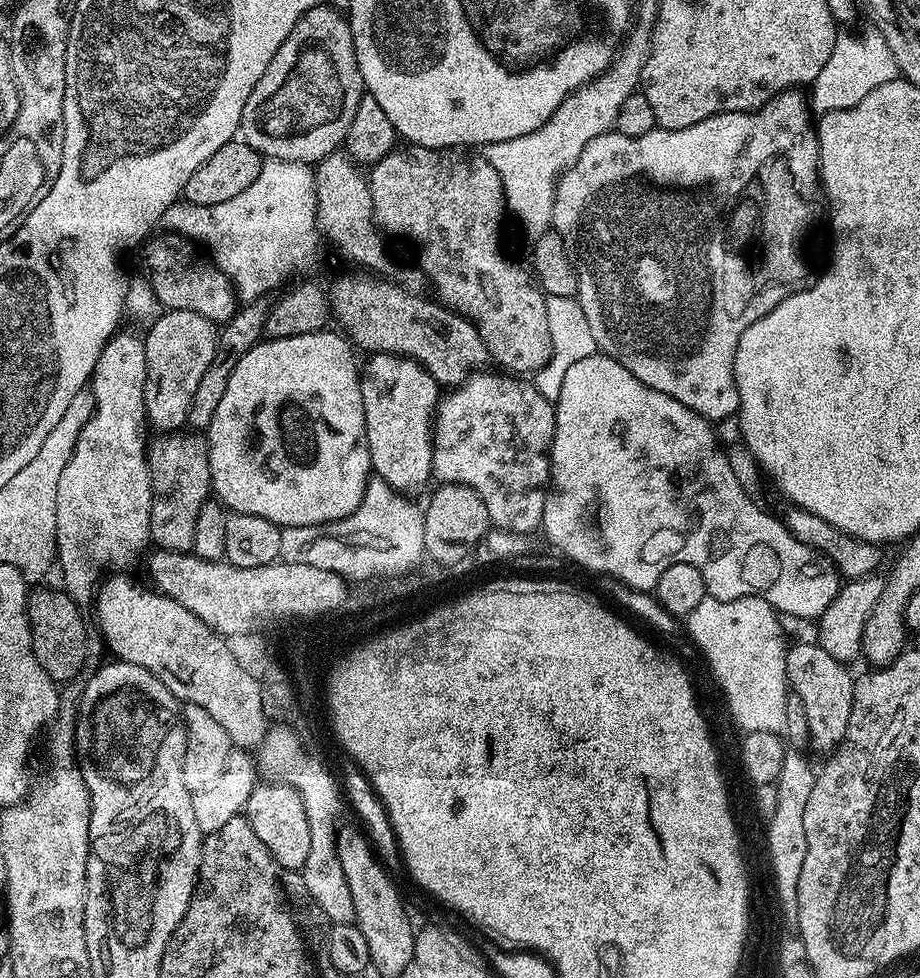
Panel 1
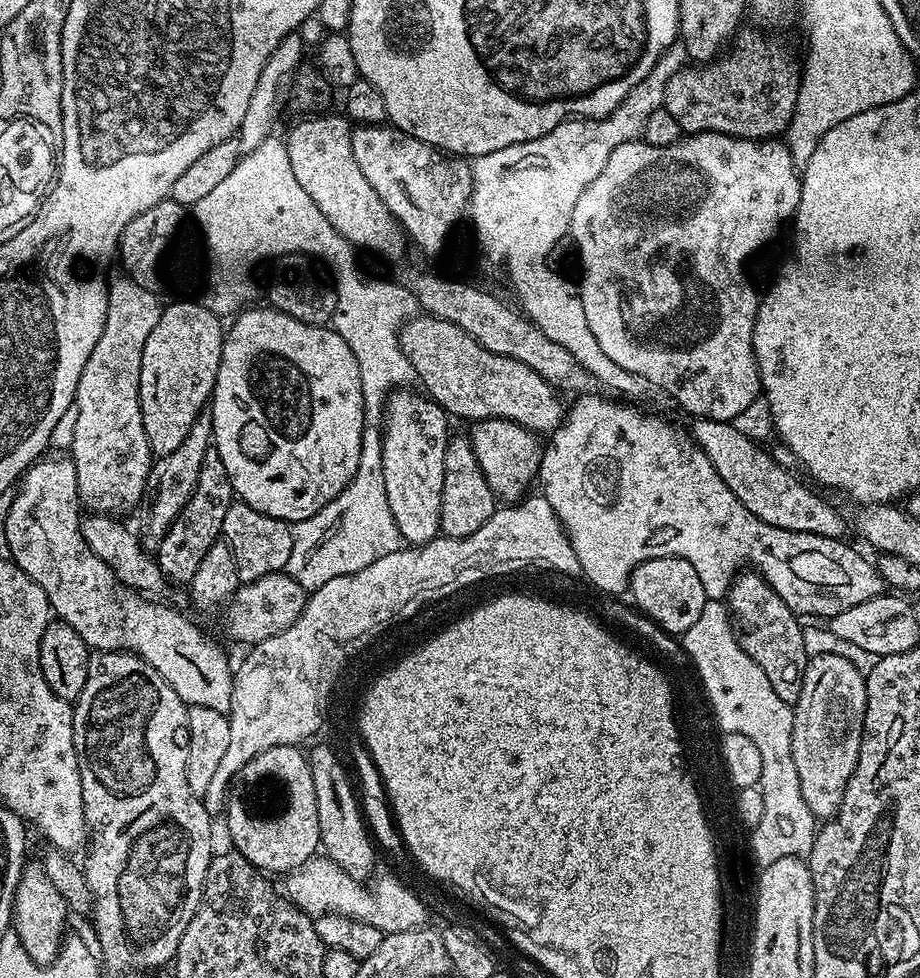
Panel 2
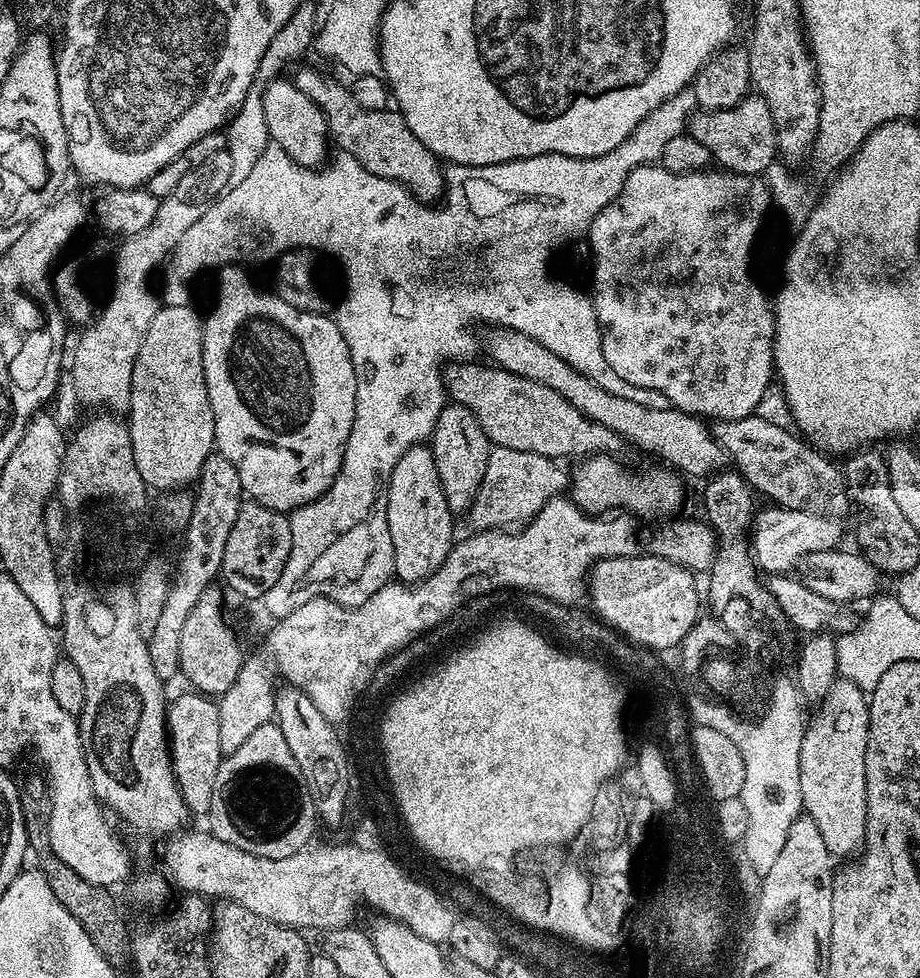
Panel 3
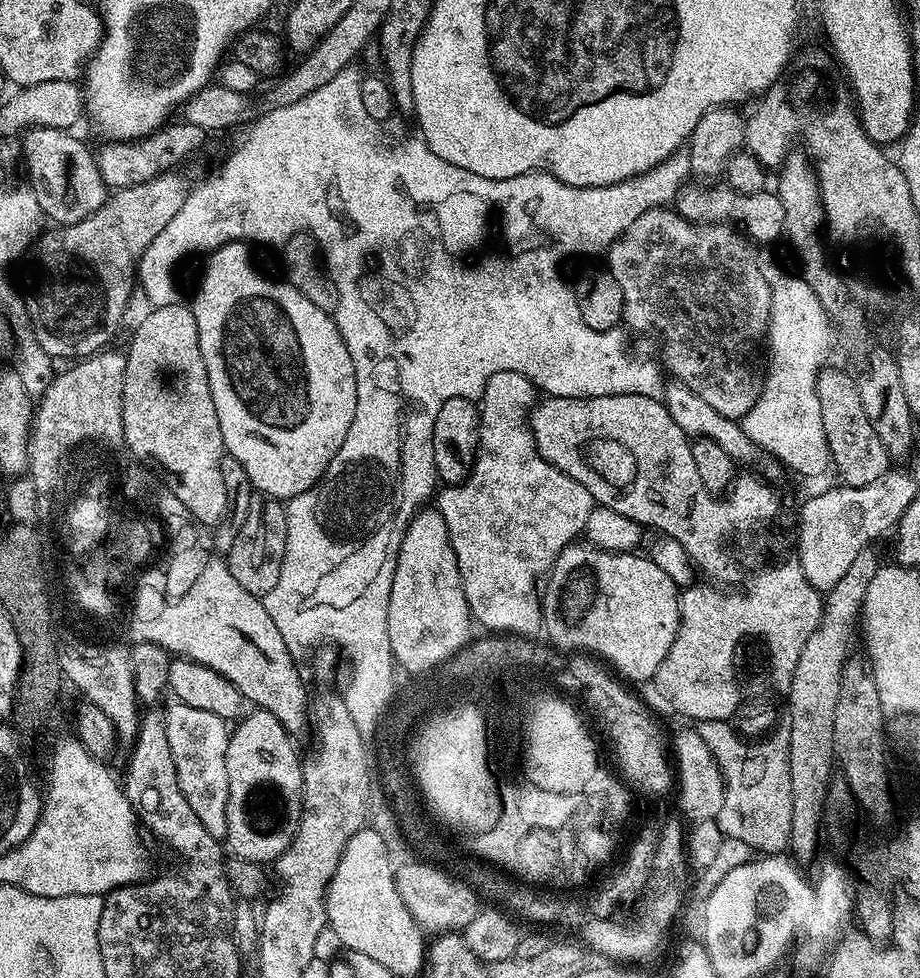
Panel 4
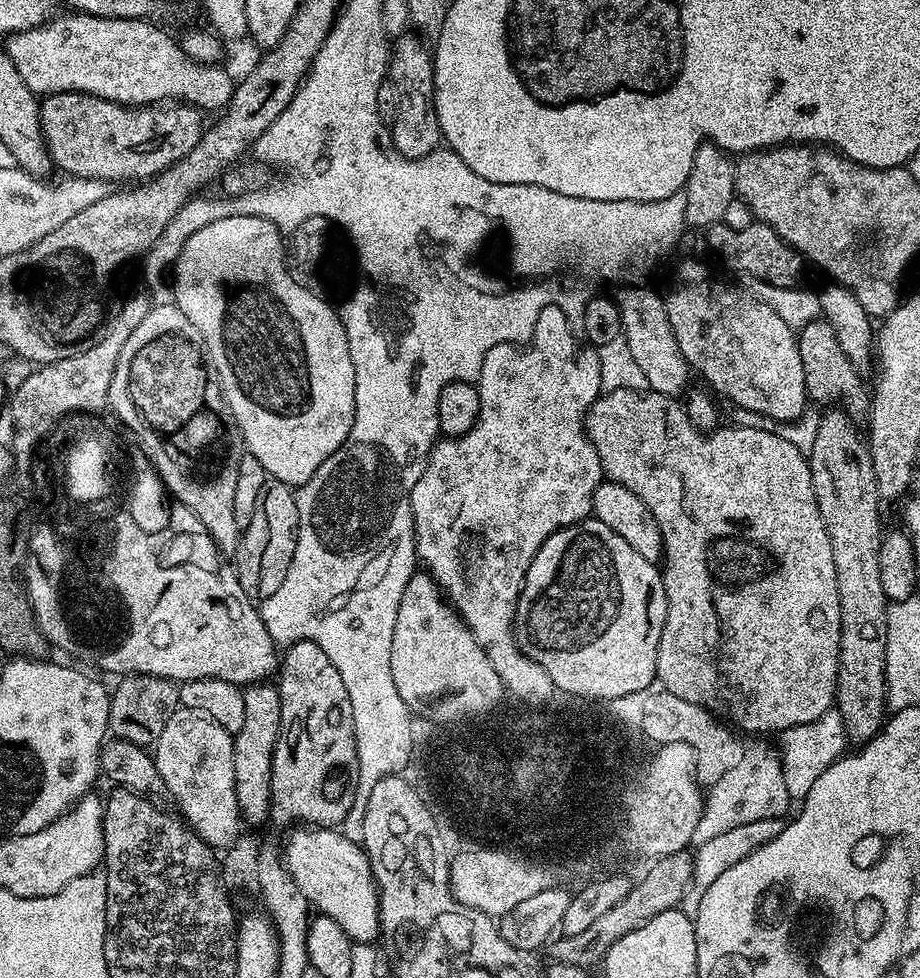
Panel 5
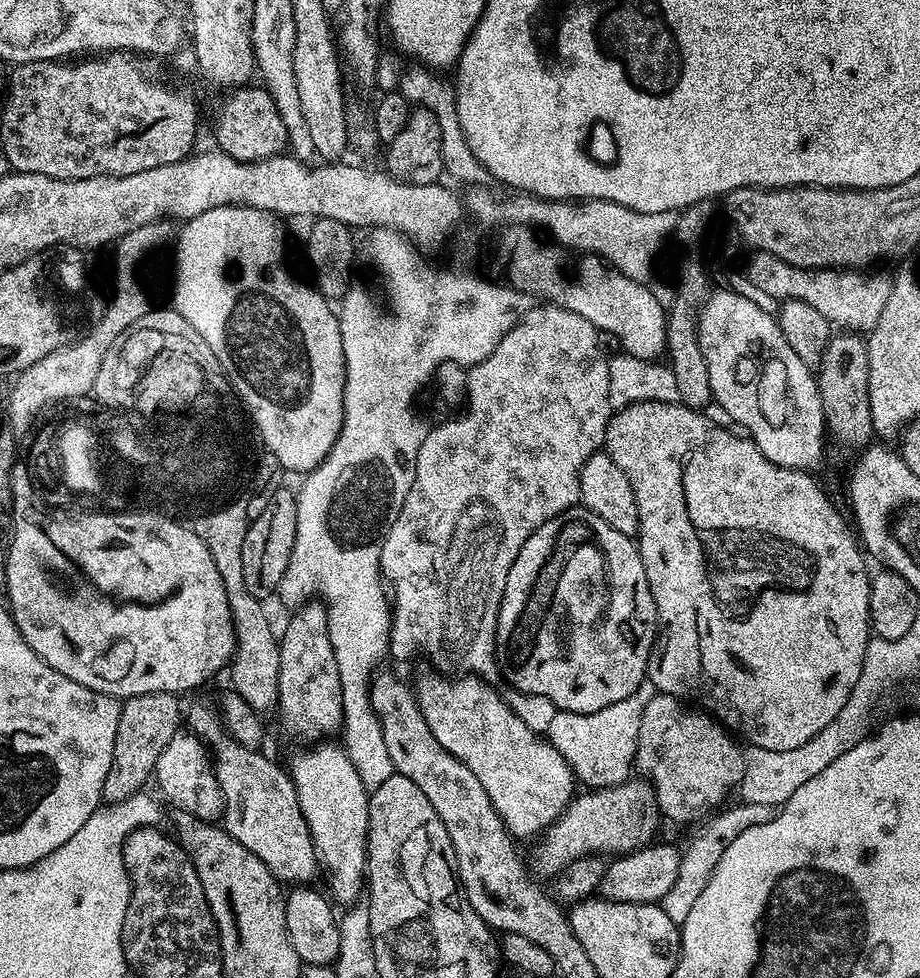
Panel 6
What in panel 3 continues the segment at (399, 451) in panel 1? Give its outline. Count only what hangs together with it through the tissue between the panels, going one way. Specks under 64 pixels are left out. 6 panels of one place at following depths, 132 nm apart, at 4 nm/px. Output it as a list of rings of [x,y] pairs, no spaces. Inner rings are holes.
[[[413,446],[403,452],[386,483],[386,522],[390,526],[390,542],[394,546],[394,576],[397,581],[406,584],[419,584],[446,562],[454,543],[454,514],[446,502],[431,447]]]

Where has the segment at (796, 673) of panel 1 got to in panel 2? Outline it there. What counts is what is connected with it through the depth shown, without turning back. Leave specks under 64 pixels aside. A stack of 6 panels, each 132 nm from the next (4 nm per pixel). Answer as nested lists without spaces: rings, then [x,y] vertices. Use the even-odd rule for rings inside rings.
[[[834,654],[809,657],[803,672],[802,693],[793,707],[791,754],[802,796],[818,820],[835,816],[857,765],[868,701],[867,679],[859,668],[855,661]]]

